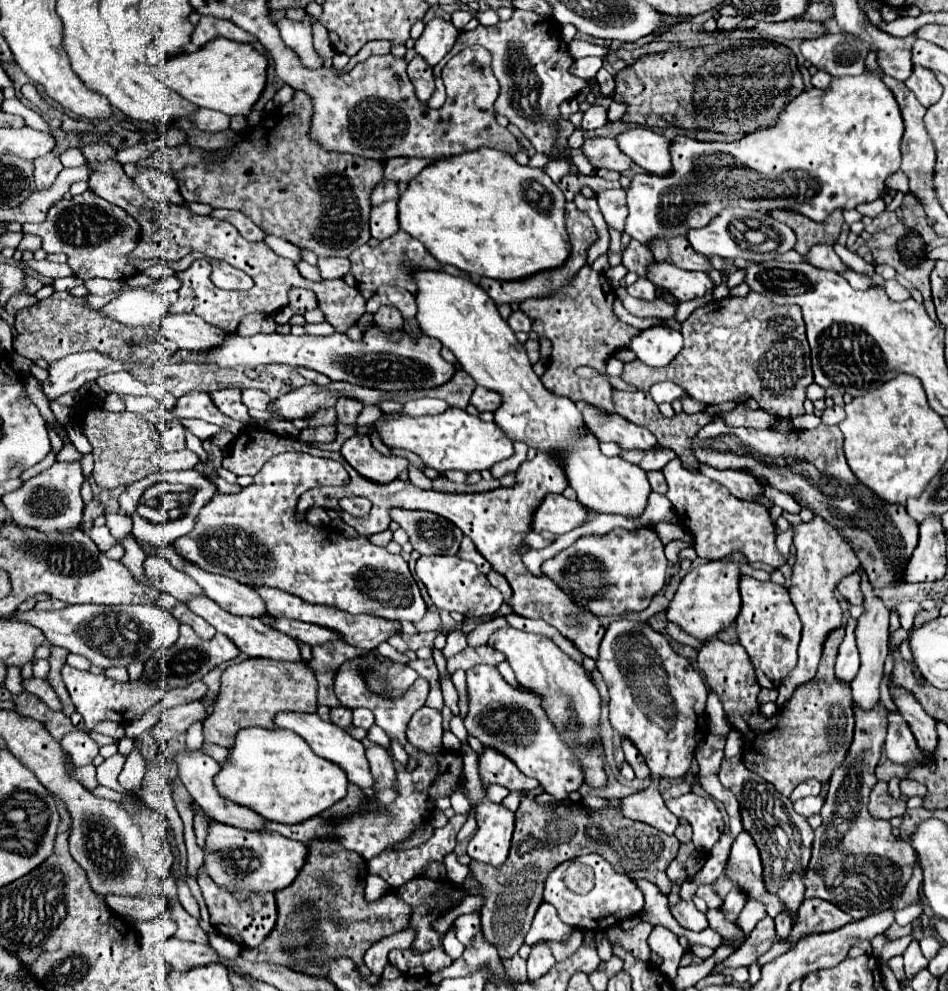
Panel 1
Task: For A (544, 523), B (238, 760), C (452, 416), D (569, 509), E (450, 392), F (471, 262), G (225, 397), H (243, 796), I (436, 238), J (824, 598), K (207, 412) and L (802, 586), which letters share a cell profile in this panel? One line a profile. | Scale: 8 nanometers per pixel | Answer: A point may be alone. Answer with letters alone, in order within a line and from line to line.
A D
B H
C
E
F I
G
J L
K

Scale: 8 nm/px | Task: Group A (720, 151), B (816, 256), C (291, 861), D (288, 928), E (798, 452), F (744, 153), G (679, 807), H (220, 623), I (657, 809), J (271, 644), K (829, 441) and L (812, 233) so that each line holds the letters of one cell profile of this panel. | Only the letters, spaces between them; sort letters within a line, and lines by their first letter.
A F
B
C
D
E K
G
H J
I
L

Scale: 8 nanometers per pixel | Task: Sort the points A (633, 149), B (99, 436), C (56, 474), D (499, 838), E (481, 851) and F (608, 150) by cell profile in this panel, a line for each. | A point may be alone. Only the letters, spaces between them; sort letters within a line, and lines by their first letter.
A
B
C
D E
F

